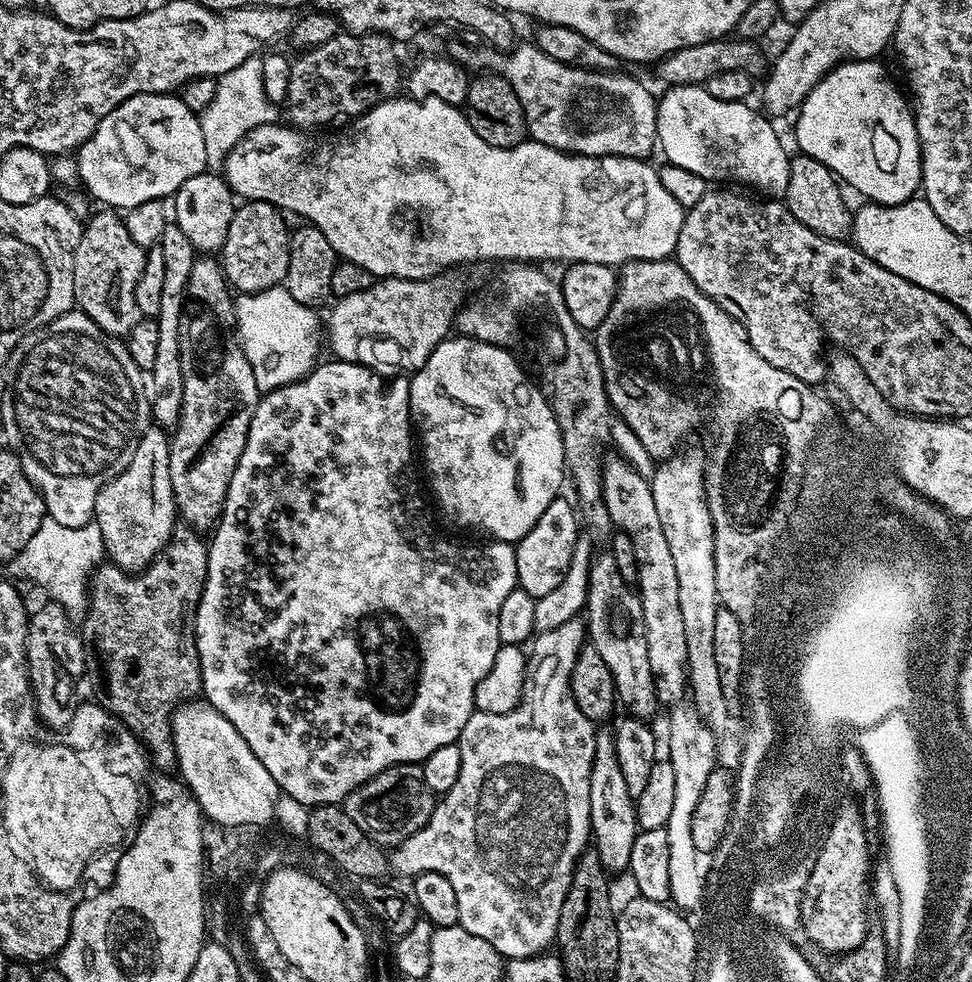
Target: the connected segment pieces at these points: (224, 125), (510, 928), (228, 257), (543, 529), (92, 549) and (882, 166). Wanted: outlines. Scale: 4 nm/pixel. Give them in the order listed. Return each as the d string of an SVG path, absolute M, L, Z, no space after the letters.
M253 58L242 62L230 74L219 77L217 86L212 92L212 100L206 110L199 113L202 126L203 141L206 142L206 158L208 168L219 169L224 159L238 146L238 142L250 130L263 124L277 123L277 105L268 100L266 90L263 88L263 59Z
M577 618L570 622L562 622L562 626L556 626L554 630L539 633L531 641L530 655L528 656L528 675L524 678L524 693L520 699L520 705L513 712L506 714L486 714L485 712L473 712L459 738L460 753L462 754L462 768L458 770L458 782L450 786L450 790L439 797L436 809L430 814L430 822L422 826L406 842L402 842L390 852L390 868L393 873L400 876L415 878L433 872L442 874L450 886L454 886L454 894L458 894L458 918L459 925L470 934L483 938L498 950L500 955L508 960L521 960L538 956L549 951L553 947L556 931L558 930L558 918L562 914L562 904L566 902L566 896L570 890L572 875L576 869L580 855L586 851L592 835L592 823L590 822L590 772L594 766L594 750L596 749L597 725L578 710L578 702L572 697L572 671L574 662L578 658L580 649L586 644L586 624L583 619Z
M249 200L233 211L230 230L226 230L226 242L218 253L218 259L224 269L224 279L237 293L256 293L283 285L290 266L290 227L284 220L287 220L285 213L265 200Z
M557 498L546 506L542 518L534 522L534 526L522 537L515 541L516 549L516 582L526 594L537 598L550 594L558 582L566 574L570 566L570 558L574 554L576 539L582 535L582 524L578 519L577 509L571 499Z
M46 518L42 526L38 526L38 534L26 542L26 550L7 561L6 568L13 572L13 577L37 580L52 595L49 597L68 611L69 617L80 618L88 611L88 585L92 573L100 567L105 556L102 530L98 530L95 522L71 528Z
M879 59L873 60L845 60L836 65L832 71L827 72L812 89L808 92L808 97L800 103L798 115L800 115L800 148L799 151L805 156L813 156L818 158L818 162L831 170L849 189L853 188L856 192L864 195L865 201L874 204L894 205L905 203L907 200L915 197L922 188L922 161L920 158L920 139L918 138L918 130L916 129L916 113L913 105L910 103L909 97L896 89L894 81L888 77L886 69L880 65Z

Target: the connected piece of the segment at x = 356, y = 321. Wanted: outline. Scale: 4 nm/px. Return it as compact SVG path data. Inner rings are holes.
M441 274L426 280L390 276L377 279L362 294L339 297L328 320L326 316L326 344L332 347L331 355L337 360L380 364L384 360L380 351L385 340L397 348L401 366L408 368L404 370L421 368L433 350L449 339L456 313L465 303L464 284L452 275L456 274ZM372 348L376 351L373 356Z

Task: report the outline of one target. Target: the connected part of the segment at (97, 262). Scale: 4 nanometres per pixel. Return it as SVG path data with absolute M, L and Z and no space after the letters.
M112 210L101 211L86 220L74 250L74 304L108 336L124 338L141 319L135 305L134 290L144 272L146 252L130 238L123 215Z

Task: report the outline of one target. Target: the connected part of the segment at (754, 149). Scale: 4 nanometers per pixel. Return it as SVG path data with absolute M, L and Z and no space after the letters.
M673 84L665 92L668 93L659 97L656 109L656 143L659 151L664 151L667 163L682 166L682 170L690 170L709 182L733 180L733 185L749 184L765 197L783 197L790 152L784 149L767 115L747 108L749 105L744 102L718 102L698 84Z

